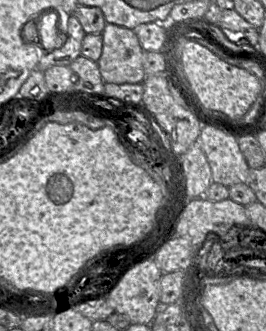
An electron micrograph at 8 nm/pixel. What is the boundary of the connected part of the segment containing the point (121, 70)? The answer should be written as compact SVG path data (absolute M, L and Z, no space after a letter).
M106 22L102 40L102 53L97 64L104 82L142 83L146 78L144 50L134 30Z

